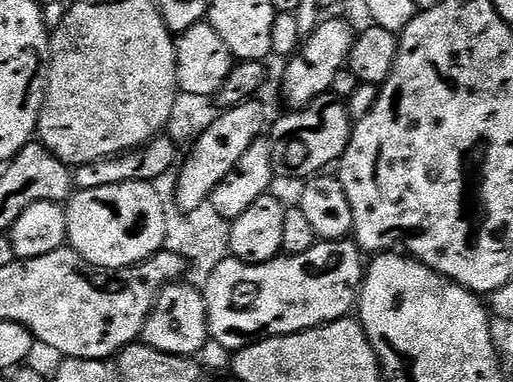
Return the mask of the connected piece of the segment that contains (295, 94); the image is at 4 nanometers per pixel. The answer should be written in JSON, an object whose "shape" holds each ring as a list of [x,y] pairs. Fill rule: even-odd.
{"shape":[[[322,18],[317,28],[303,39],[296,53],[288,60],[285,76],[281,79],[281,95],[285,98],[286,108],[306,107],[321,95],[333,90],[333,82],[339,72],[346,70],[349,54],[353,48],[355,30],[345,19]]]}

